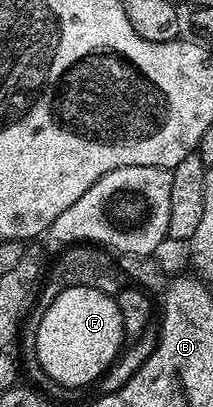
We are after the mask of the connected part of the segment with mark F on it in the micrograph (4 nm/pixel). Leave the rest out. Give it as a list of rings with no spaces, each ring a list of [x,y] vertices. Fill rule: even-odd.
[[[71,287],[52,299],[54,301],[46,307],[37,325],[37,361],[42,371],[57,385],[70,385],[73,389],[89,385],[116,359],[125,337],[123,319],[116,300],[110,294],[95,291],[91,287]]]

